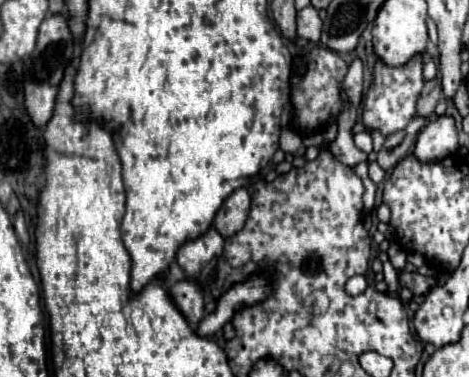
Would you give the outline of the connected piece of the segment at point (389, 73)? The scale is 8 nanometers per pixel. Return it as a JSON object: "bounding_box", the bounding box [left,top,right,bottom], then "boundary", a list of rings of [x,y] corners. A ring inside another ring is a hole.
{"bounding_box":[361,55,427,137],"boundary":[[[415,55],[411,57],[405,65],[393,67],[377,59],[375,69],[373,69],[373,83],[369,91],[363,97],[363,113],[361,121],[367,131],[379,131],[383,137],[389,137],[397,131],[403,131],[409,121],[417,115],[417,101],[421,97],[425,79],[423,79],[423,65],[425,65],[427,55]]]}

